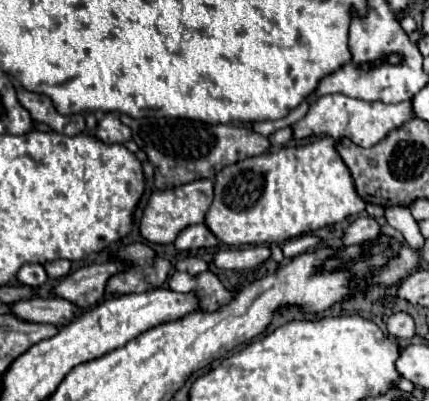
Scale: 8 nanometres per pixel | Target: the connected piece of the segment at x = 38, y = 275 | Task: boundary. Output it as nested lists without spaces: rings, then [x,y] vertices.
[[[25,264],[19,272],[17,272],[17,282],[23,286],[41,286],[47,282],[47,274],[43,270],[41,264]]]

